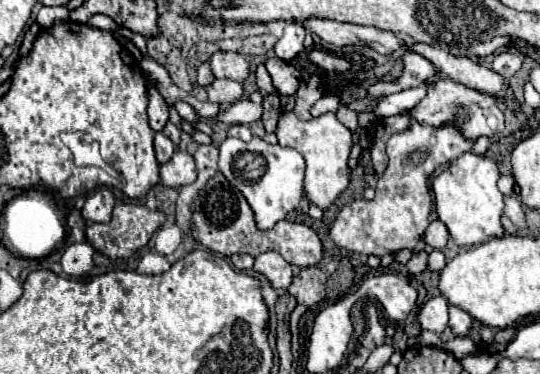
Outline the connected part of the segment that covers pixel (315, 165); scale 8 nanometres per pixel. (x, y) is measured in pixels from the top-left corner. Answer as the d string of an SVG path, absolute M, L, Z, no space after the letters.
M282 113L278 121L278 143L284 147L296 149L306 159L306 177L304 177L304 191L310 203L318 205L320 209L328 209L334 199L348 187L350 183L350 151L352 151L352 131L342 125L336 113L324 113L308 123L300 123L294 113Z

